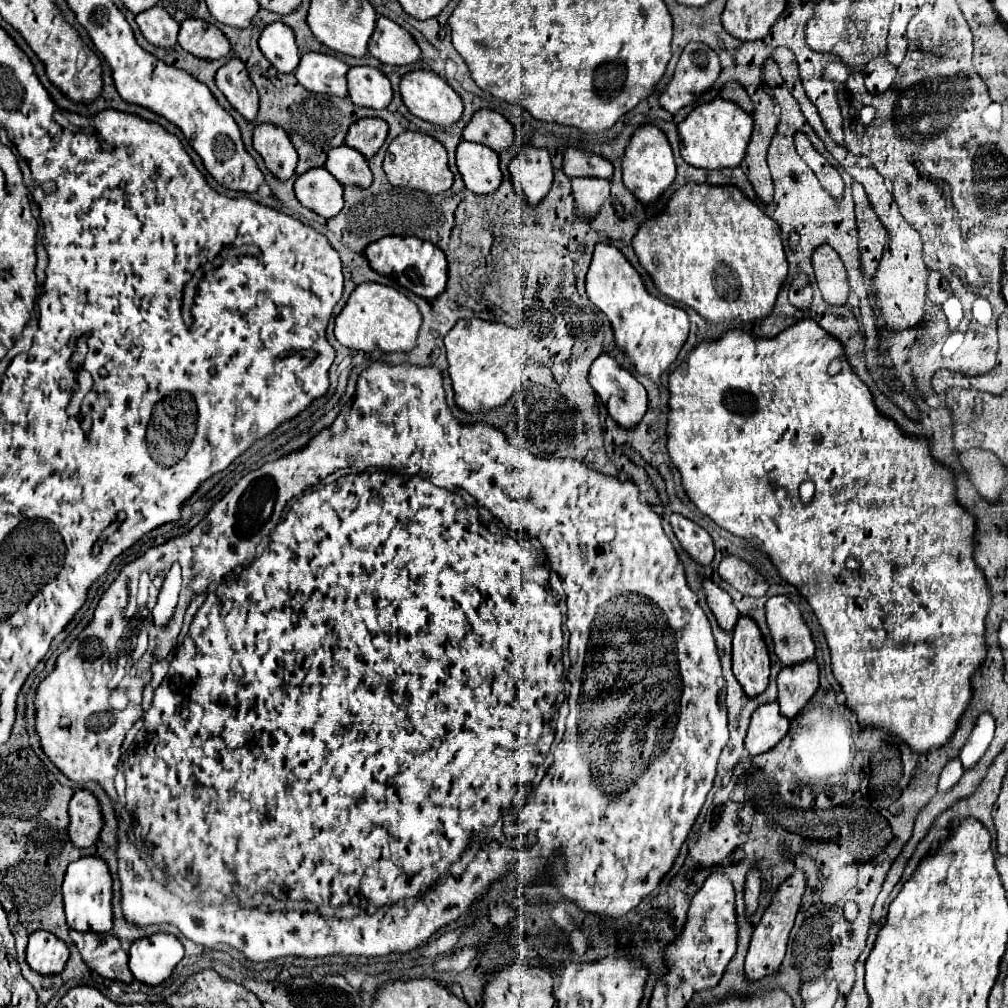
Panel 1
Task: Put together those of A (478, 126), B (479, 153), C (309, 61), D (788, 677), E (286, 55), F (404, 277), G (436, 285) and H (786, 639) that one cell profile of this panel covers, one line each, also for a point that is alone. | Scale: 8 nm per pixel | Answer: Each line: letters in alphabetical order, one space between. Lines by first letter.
A
B
C
D
E
F G
H

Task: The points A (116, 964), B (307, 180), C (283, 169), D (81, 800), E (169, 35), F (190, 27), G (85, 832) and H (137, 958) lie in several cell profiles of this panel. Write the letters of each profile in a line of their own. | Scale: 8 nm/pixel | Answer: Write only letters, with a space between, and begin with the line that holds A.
A
B
C
D G
E
F
H

